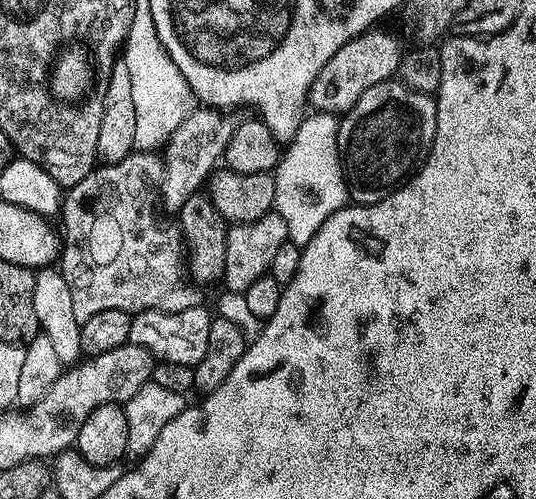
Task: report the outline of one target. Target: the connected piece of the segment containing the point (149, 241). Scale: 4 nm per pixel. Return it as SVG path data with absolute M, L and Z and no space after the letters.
M133 150L131 155L127 155L122 161L117 163L106 163L103 165L97 165L93 167L92 171L86 176L82 177L82 181L78 181L74 186L67 188L66 194L62 199L62 220L64 219L64 241L62 237L62 246L58 251L58 269L62 273L62 277L66 277L66 285L70 285L70 298L72 304L74 305L74 317L78 317L78 321L82 324L89 319L89 317L94 317L94 313L103 313L105 309L122 309L129 313L139 313L142 311L167 311L170 314L178 313L180 310L190 309L191 307L201 306L202 299L196 296L196 291L192 288L192 283L188 280L188 271L190 275L190 259L186 254L186 240L184 237L184 232L179 224L179 222L167 219L166 216L160 215L160 207L162 208L162 184L164 181L164 160L155 150L137 151Z

